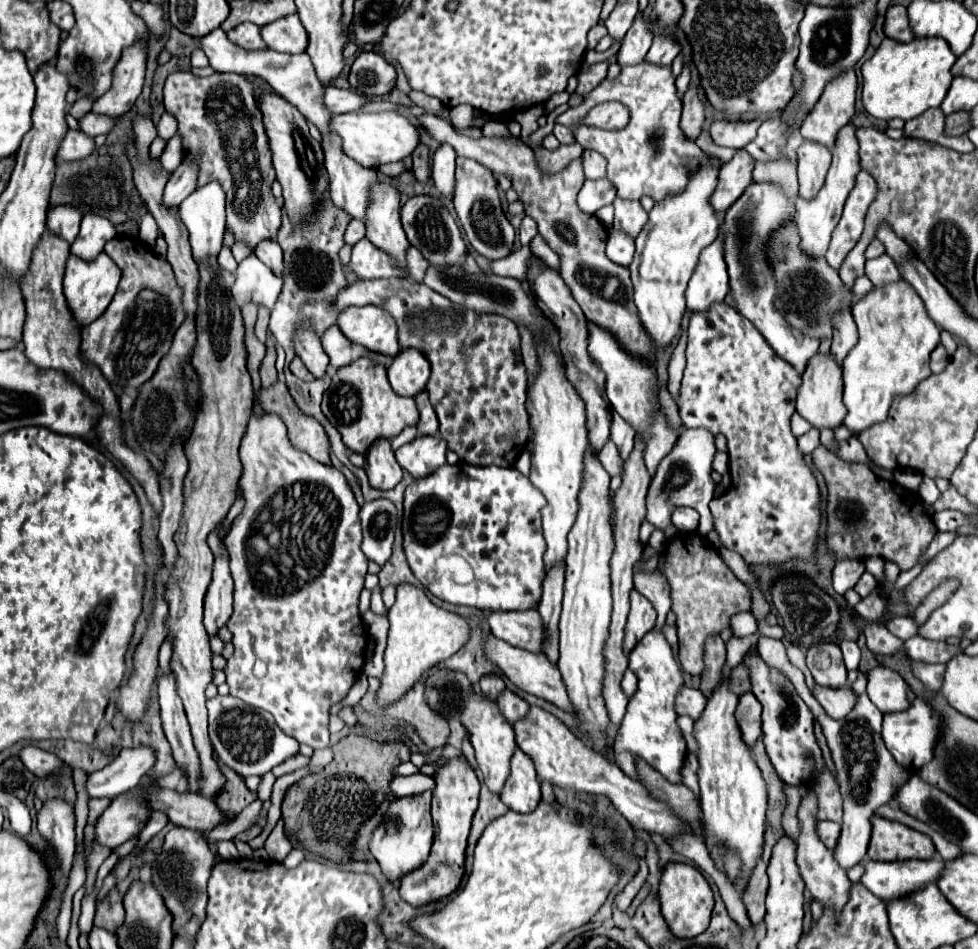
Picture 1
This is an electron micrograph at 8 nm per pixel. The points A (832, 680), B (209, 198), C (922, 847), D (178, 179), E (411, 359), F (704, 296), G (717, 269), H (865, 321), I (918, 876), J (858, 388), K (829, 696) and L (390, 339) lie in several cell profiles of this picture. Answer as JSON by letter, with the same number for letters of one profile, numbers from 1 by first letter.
{"A":1,"B":2,"C":3,"D":4,"E":5,"F":6,"G":6,"H":7,"I":8,"J":7,"K":9,"L":10}

